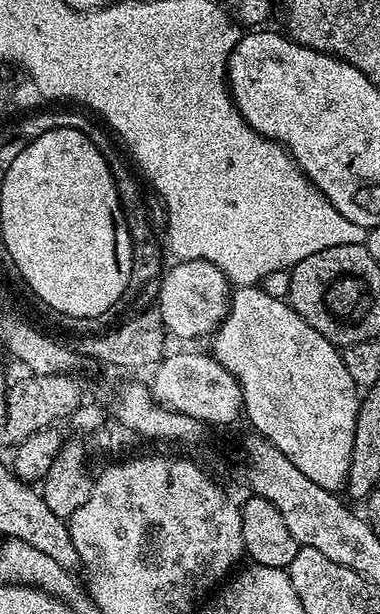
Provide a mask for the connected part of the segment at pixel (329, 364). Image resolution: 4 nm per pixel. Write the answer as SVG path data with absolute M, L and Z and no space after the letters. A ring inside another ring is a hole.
M241 286L229 299L229 312L212 337L211 354L237 377L245 394L244 419L253 423L252 431L265 436L307 478L330 490L342 487L348 478L350 441L355 436L359 389L352 383L347 370L341 367L341 353L334 345L318 336L298 312L277 304L273 296L261 296L257 286Z

